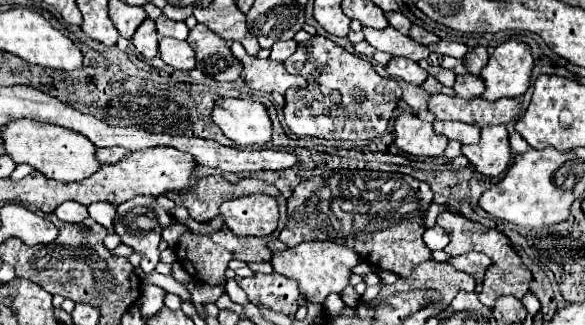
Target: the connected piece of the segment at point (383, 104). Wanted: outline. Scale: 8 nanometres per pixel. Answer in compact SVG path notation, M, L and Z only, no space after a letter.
M312 36L310 40L298 44L298 50L284 62L284 66L290 74L300 74L308 82L308 86L304 90L296 90L296 92L290 90L292 98L288 98L288 92L286 92L284 120L286 120L288 128L292 130L292 134L296 134L298 138L304 138L304 136L328 138L328 140L334 140L334 138L340 138L340 140L374 138L388 128L392 112L402 98L402 88L398 86L396 80L392 80L390 76L380 76L368 60L364 60L358 54L346 52L342 46L334 44L332 40L328 40L324 36Z

